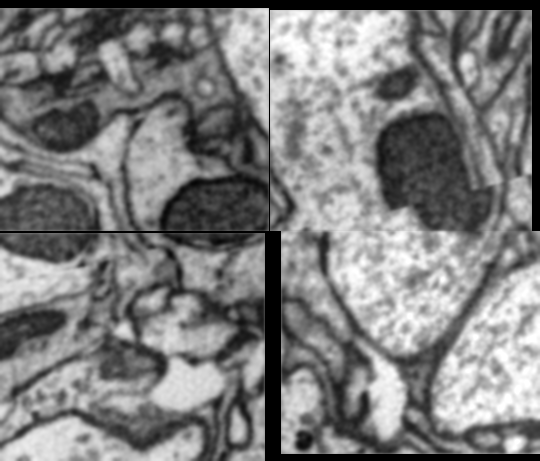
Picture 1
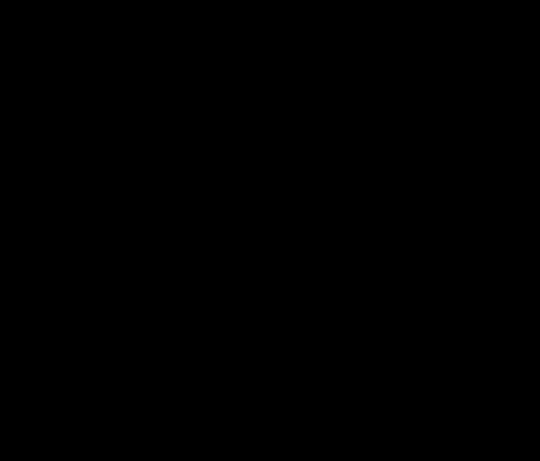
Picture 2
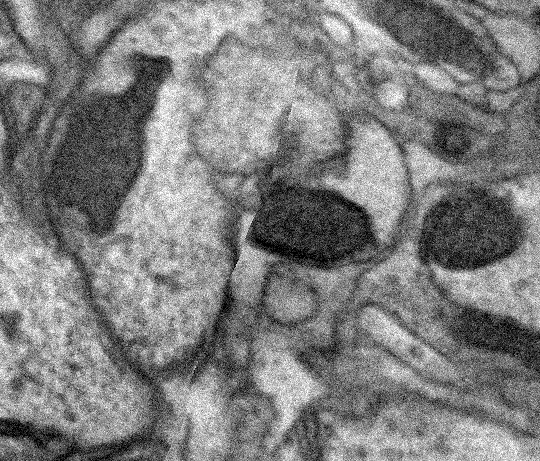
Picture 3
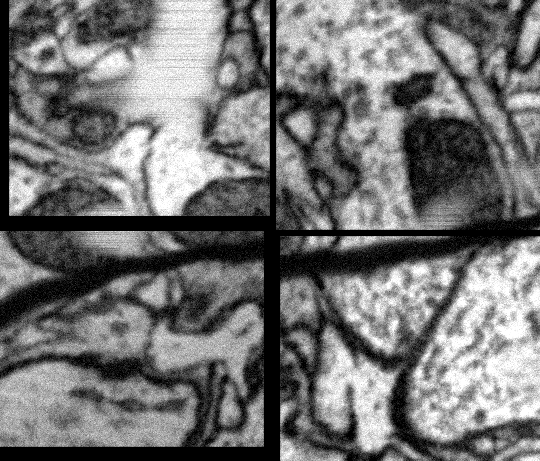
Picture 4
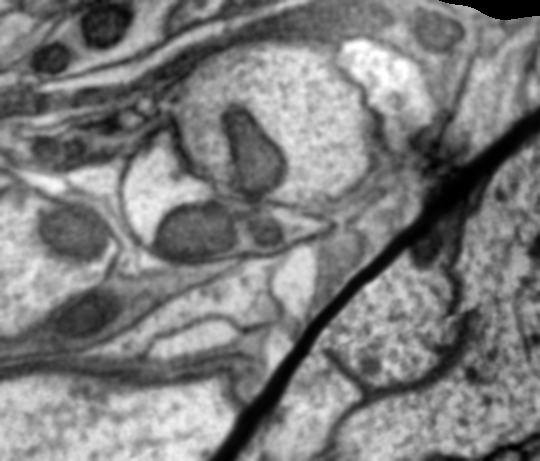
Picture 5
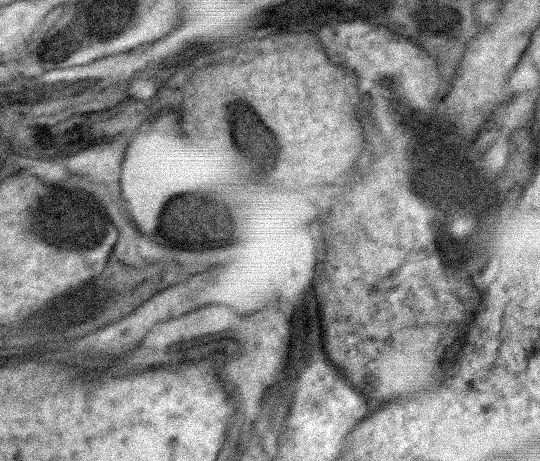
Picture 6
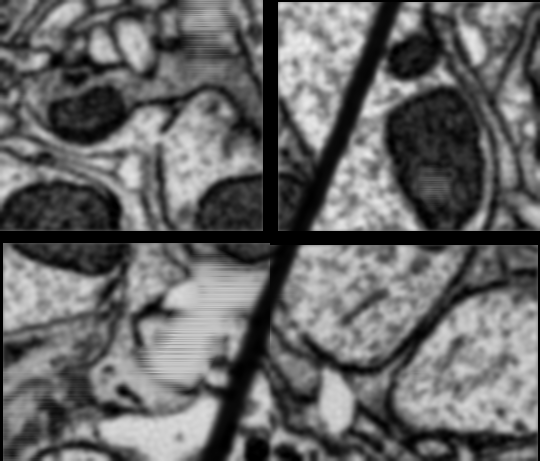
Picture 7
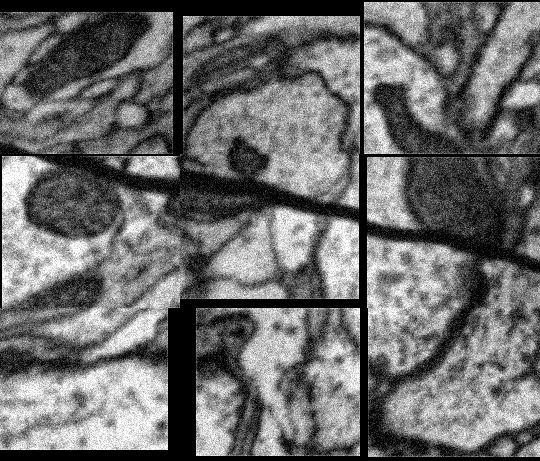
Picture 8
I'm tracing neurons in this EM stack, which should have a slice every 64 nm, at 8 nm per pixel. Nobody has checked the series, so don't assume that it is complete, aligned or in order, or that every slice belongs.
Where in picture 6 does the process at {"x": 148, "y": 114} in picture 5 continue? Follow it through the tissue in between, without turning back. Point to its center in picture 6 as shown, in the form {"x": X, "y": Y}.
{"x": 146, "y": 91}

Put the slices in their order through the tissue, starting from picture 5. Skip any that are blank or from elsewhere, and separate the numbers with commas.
5, 6, 8, 3, 4, 1, 7

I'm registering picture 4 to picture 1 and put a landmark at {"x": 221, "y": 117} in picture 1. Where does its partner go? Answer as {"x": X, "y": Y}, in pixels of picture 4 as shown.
{"x": 248, "y": 113}

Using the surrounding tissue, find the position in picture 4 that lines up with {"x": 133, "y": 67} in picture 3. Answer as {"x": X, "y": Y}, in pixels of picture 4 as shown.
{"x": 419, "y": 93}

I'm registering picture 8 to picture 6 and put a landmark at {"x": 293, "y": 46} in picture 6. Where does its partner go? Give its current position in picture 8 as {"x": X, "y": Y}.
{"x": 292, "y": 73}

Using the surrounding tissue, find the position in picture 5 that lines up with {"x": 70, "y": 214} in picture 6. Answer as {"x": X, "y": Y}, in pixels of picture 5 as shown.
{"x": 71, "y": 227}

